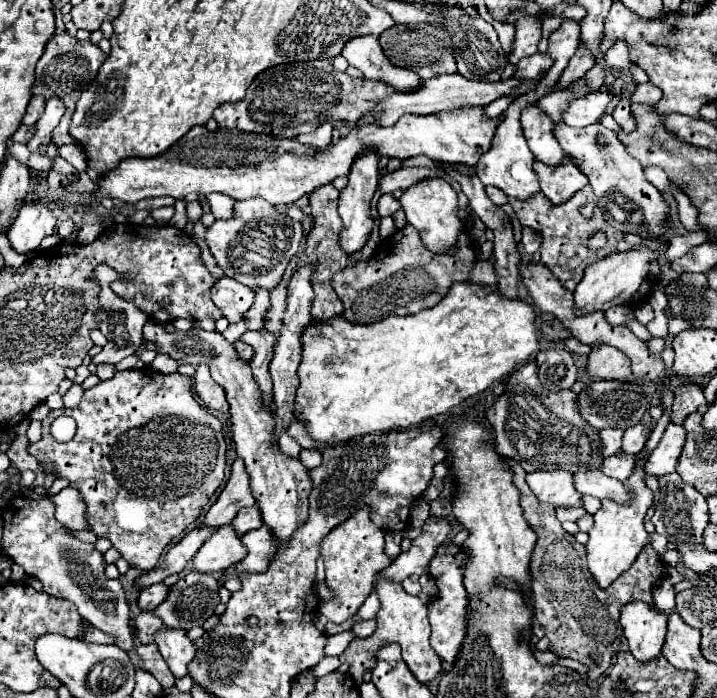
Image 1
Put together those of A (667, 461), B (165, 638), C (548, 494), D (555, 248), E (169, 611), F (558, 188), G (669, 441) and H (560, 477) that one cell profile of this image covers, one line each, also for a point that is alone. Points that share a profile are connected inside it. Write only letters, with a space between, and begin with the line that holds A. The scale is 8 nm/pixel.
A G
B
C H
D
E
F

